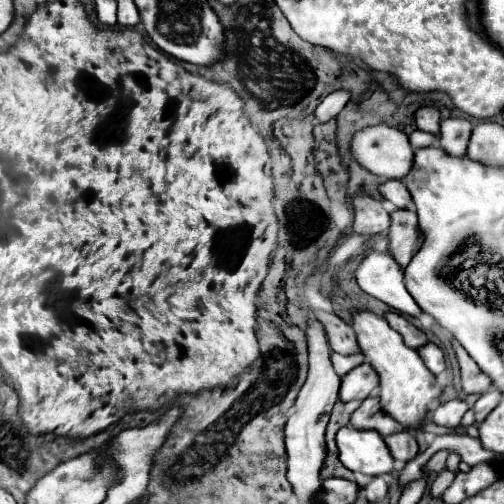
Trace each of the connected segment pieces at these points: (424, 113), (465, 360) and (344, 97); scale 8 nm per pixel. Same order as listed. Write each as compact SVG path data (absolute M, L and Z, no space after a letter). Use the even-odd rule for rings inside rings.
M422 107L416 111L416 127L420 131L438 135L440 133L440 111L436 107Z
M452 339L452 347L454 347L454 353L458 357L458 363L460 363L460 371L462 371L462 387L466 393L484 393L492 387L490 379L486 375L482 375L480 367L472 361L472 357L466 353L466 349L456 343Z
M336 91L336 93L330 93L316 109L316 121L318 123L326 123L334 117L338 117L338 113L344 109L344 105L348 103L350 99L350 93L348 91Z

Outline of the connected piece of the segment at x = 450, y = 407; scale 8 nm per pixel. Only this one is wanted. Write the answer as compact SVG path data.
M462 399L446 401L434 411L434 423L442 425L442 427L458 427L460 419L466 411L468 411L468 405Z

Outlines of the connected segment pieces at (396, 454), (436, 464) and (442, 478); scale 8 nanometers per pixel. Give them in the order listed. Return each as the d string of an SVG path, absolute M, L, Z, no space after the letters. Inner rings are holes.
M394 433L392 437L384 437L384 441L390 447L392 457L396 461L408 463L410 459L414 459L418 455L418 443L412 433Z
M438 451L438 453L428 461L428 465L424 467L424 471L426 471L426 473L430 473L430 471L440 473L440 471L446 467L446 457L448 457L448 451Z
M446 469L434 479L434 485L430 487L430 495L432 497L440 497L446 489L448 489L448 485L454 481L454 473L448 473Z

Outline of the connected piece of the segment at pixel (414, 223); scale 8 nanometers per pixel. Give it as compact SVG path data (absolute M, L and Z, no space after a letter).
M398 209L390 215L388 227L388 241L390 241L390 255L396 263L404 269L410 259L416 255L418 249L418 217L410 209Z

